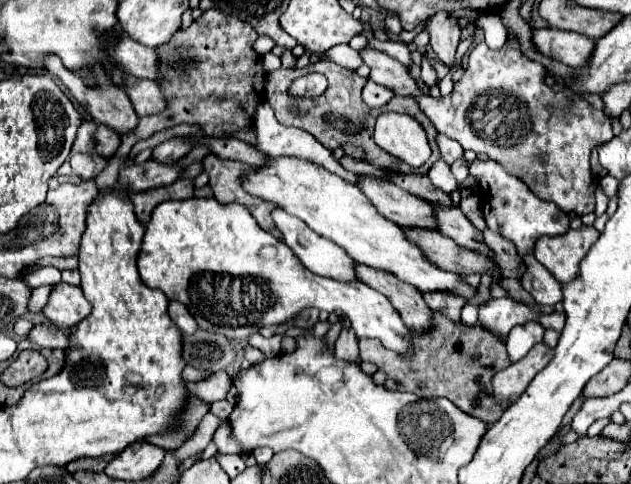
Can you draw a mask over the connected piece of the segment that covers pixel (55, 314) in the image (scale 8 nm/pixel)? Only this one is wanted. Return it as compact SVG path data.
M59 283L49 295L47 305L43 307L45 317L49 317L57 327L71 329L81 323L91 313L91 303L83 297L79 287Z

